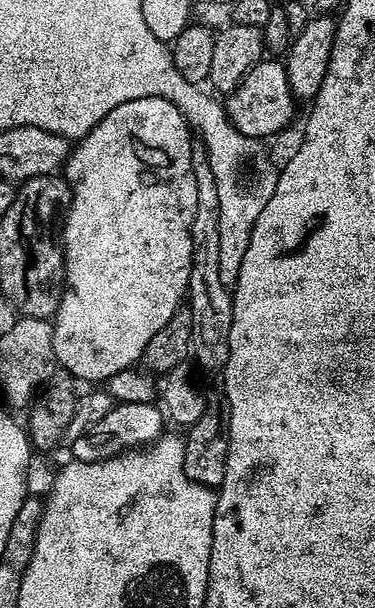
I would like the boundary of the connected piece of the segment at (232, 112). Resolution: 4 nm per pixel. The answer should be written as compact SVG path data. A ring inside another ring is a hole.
M263 57L247 75L239 81L236 89L225 96L226 115L244 133L244 137L266 141L269 135L278 135L294 119L296 100L288 85L286 68L277 58Z

